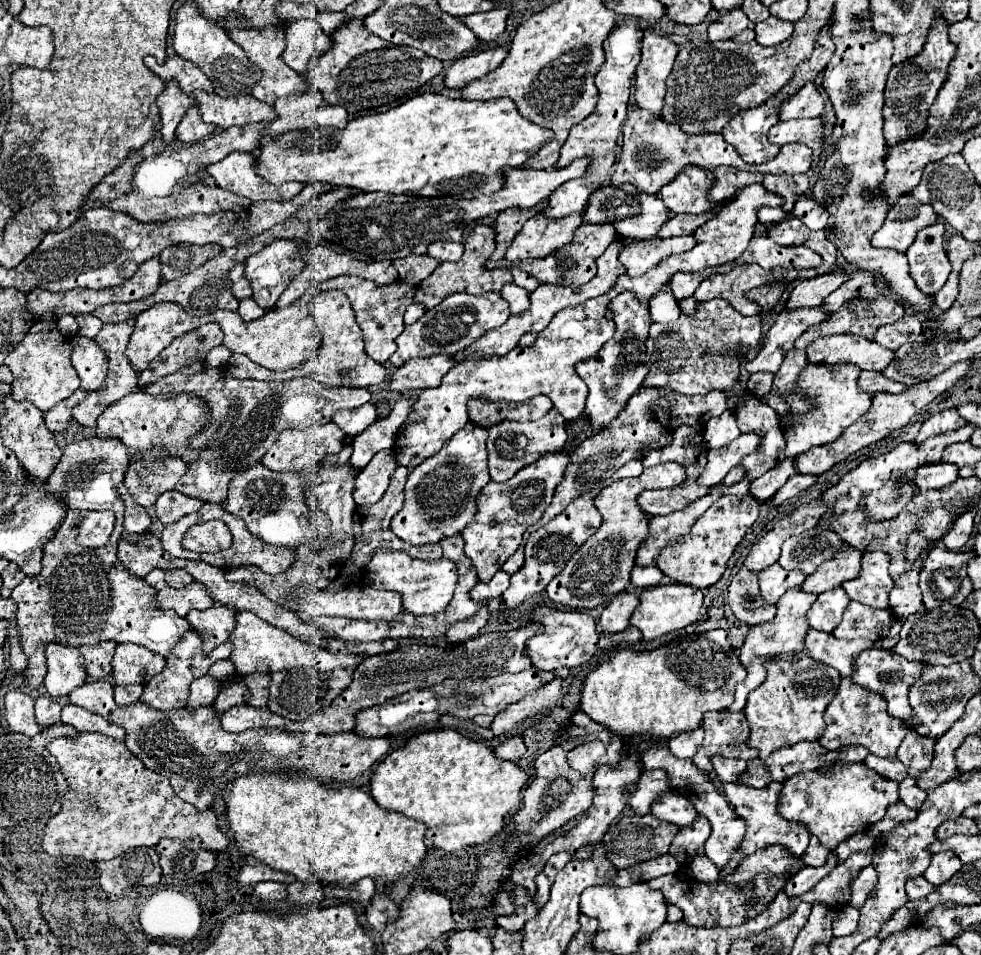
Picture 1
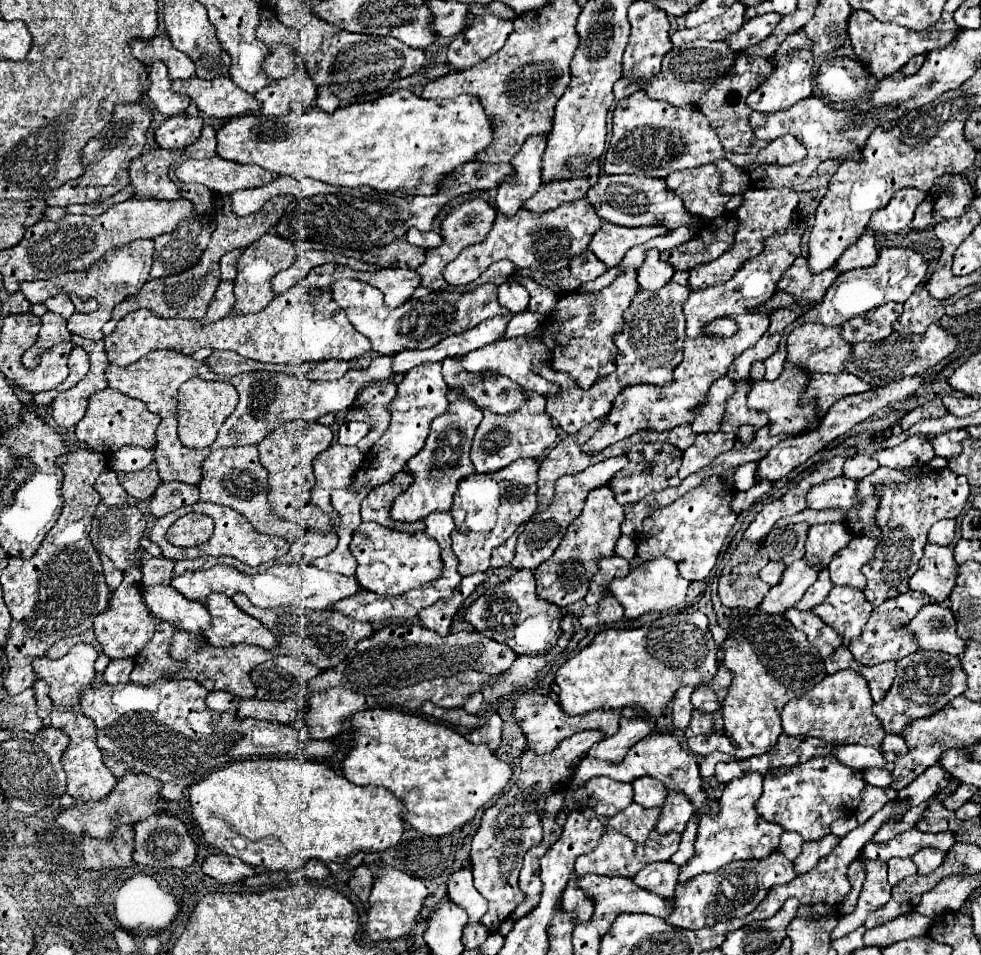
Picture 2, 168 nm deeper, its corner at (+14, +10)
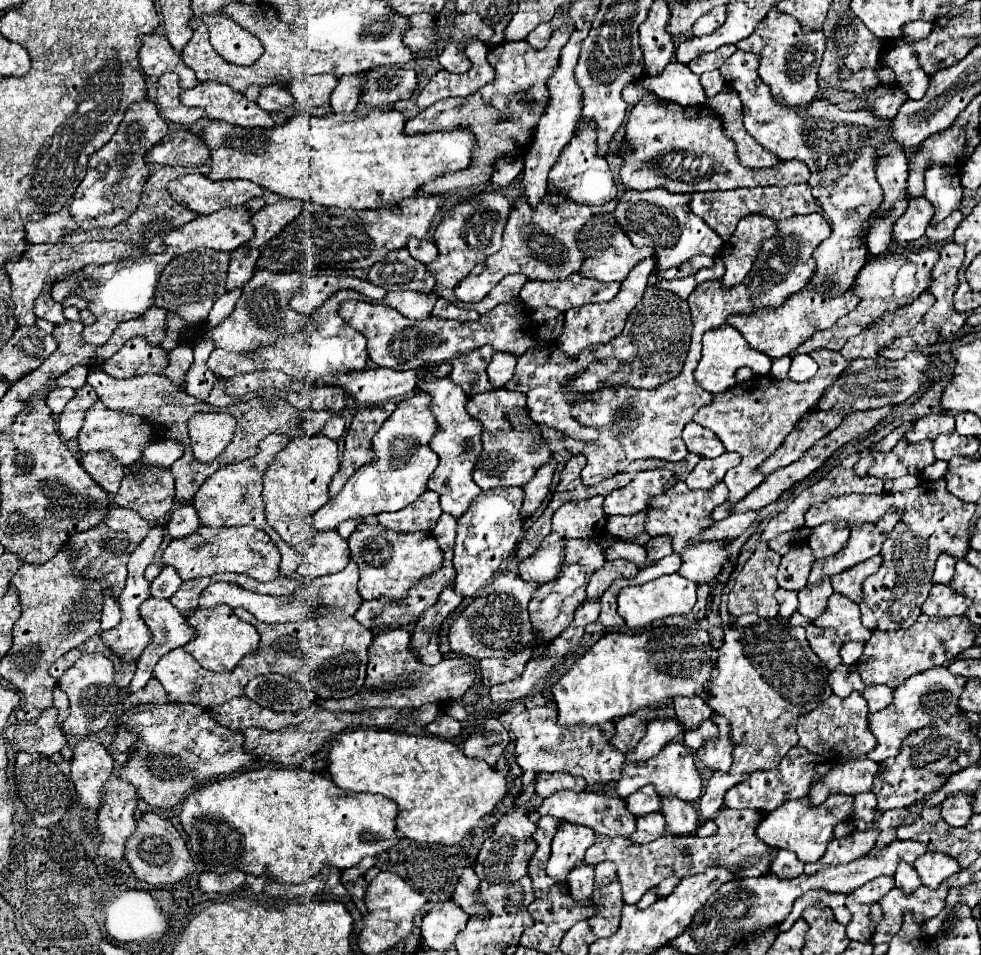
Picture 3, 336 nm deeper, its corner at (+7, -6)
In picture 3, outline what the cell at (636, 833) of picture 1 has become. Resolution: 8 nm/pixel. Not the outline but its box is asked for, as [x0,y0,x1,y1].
[631,812,665,844]

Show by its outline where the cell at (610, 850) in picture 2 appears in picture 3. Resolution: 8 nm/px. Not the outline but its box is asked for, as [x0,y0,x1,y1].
[585,808,769,904]

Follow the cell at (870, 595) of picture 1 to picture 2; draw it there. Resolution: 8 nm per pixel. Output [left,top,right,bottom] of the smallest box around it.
[828,536,878,590]

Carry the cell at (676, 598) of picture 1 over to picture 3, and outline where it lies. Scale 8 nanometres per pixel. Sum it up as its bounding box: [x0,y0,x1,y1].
[617,574,697,628]

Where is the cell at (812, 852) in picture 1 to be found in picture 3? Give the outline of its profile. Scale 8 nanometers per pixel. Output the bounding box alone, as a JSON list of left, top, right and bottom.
[771,850,803,878]

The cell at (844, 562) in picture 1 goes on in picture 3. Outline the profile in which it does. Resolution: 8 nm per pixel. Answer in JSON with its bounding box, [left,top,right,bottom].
[807,522,849,560]

